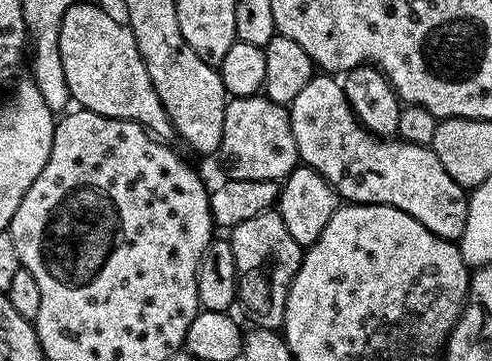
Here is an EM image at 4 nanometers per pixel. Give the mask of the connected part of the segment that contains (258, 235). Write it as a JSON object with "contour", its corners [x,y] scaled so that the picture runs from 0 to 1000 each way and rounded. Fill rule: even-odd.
{"contour":[[[567,582],[535,584],[524,601],[508,601],[508,612],[492,612],[470,632],[467,670],[476,690],[476,734],[480,737],[480,812],[486,837],[496,837],[500,859],[512,870],[512,895],[522,906],[539,906],[543,917],[575,909],[581,834],[589,812],[589,789],[610,742],[614,690],[573,612]]]}

